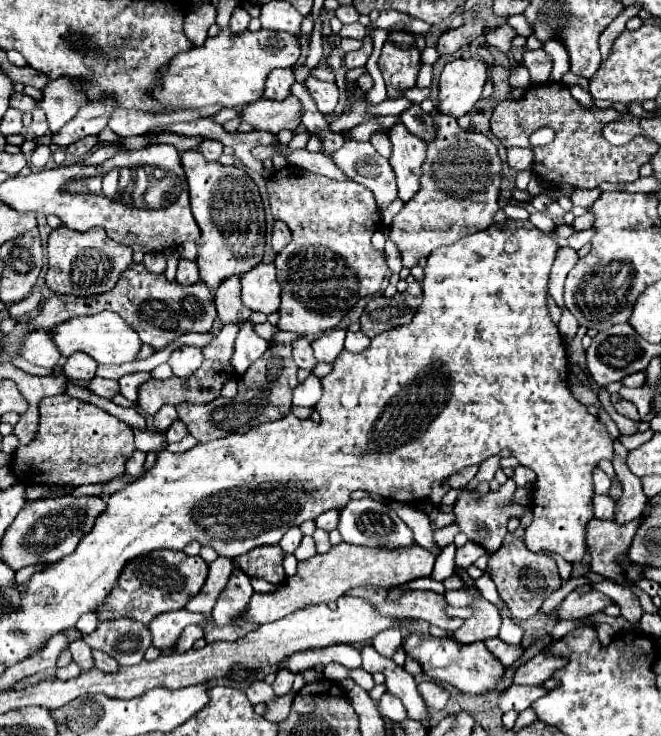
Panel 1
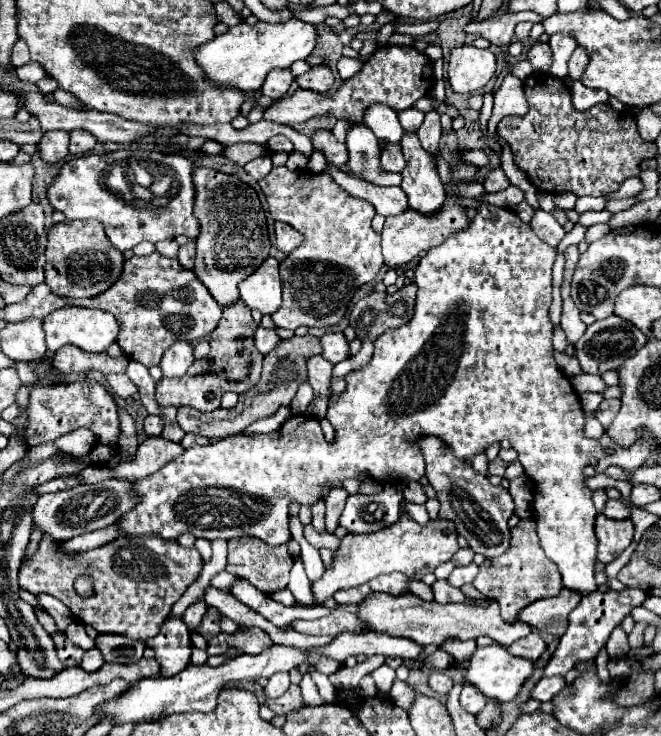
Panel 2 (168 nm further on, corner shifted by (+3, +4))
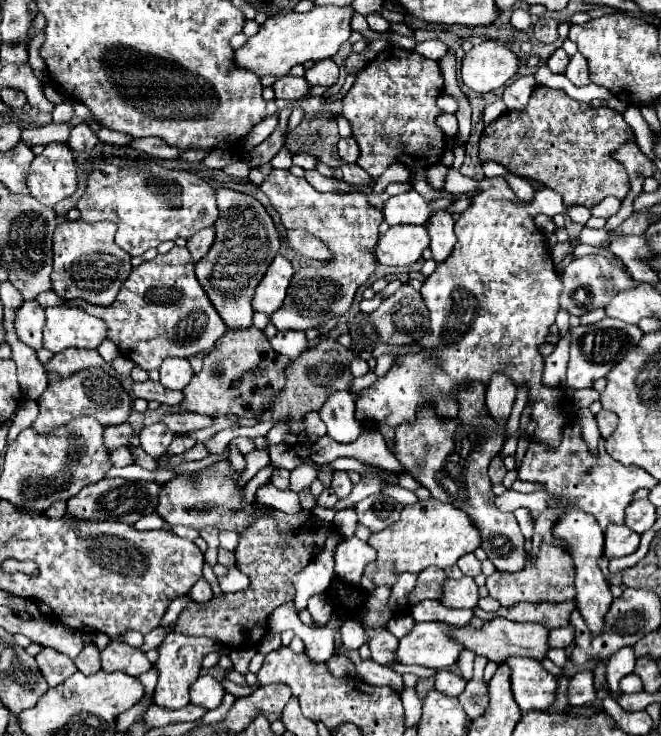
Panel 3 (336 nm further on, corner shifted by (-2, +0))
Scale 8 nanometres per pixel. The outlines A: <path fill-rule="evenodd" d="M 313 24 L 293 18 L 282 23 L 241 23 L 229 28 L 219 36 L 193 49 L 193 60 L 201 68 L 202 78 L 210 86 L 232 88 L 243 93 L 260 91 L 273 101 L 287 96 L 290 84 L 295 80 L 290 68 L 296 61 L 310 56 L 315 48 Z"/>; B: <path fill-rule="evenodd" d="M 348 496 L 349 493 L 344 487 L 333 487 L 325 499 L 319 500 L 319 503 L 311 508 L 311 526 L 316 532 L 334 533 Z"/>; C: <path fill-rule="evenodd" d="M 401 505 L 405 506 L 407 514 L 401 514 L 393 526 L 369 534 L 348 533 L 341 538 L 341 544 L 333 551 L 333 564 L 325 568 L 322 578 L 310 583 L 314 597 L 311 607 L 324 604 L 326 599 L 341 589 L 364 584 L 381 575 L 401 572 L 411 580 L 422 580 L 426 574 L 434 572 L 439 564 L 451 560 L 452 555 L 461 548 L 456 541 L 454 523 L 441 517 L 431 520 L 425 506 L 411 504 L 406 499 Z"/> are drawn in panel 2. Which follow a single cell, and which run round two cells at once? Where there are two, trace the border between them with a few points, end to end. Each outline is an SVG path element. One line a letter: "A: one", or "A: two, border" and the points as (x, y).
A: two, border (289, 69), (272, 69), (265, 76), (259, 90)
B: two, border (323, 500), (324, 526), (327, 530)
C: two, border (407, 512), (421, 524), (426, 524), (431, 520)

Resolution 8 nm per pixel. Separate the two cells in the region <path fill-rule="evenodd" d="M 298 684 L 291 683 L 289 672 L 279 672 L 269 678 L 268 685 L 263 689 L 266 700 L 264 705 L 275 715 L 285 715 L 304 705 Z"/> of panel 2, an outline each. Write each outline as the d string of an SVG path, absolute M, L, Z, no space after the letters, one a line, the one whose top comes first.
M279 672L269 678L268 685L263 689L264 695L270 698L279 698L291 685L291 677L289 672Z
M291 683L285 694L276 699L266 697L263 704L270 708L275 715L288 714L288 711L294 711L304 705L300 691L298 684Z

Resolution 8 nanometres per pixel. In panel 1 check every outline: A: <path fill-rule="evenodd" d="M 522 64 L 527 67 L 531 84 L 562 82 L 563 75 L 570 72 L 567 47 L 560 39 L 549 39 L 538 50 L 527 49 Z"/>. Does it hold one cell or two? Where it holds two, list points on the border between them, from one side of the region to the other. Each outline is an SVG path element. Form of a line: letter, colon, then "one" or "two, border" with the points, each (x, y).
A: two, border (543, 47), (544, 51), (551, 58), (550, 80)

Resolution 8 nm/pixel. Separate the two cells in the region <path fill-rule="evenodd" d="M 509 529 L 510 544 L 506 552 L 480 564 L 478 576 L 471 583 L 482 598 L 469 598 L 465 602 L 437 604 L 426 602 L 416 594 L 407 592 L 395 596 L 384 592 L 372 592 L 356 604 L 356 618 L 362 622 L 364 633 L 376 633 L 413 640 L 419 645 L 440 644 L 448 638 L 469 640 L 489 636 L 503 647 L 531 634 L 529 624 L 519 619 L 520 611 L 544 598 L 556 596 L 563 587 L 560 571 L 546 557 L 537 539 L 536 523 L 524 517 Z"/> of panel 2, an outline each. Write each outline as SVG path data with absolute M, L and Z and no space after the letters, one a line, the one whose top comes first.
M524 517L509 529L510 544L506 552L496 558L486 559L480 564L478 576L471 583L483 598L495 599L500 607L502 619L514 624L520 611L544 598L556 596L563 587L560 571L556 564L546 557L537 539L536 523Z
M372 592L364 597L364 600L357 602L356 612L353 614L362 622L364 633L405 638L423 646L435 644L440 647L440 644L448 638L469 640L478 638L478 636L489 636L495 640L495 643L505 647L520 638L524 638L524 636L528 636L532 631L529 624L520 619L514 624L508 624L508 621L502 619L497 601L483 597L478 598L478 600L469 598L465 602L444 605L437 604L436 601L426 602L412 592L407 592L401 596Z

